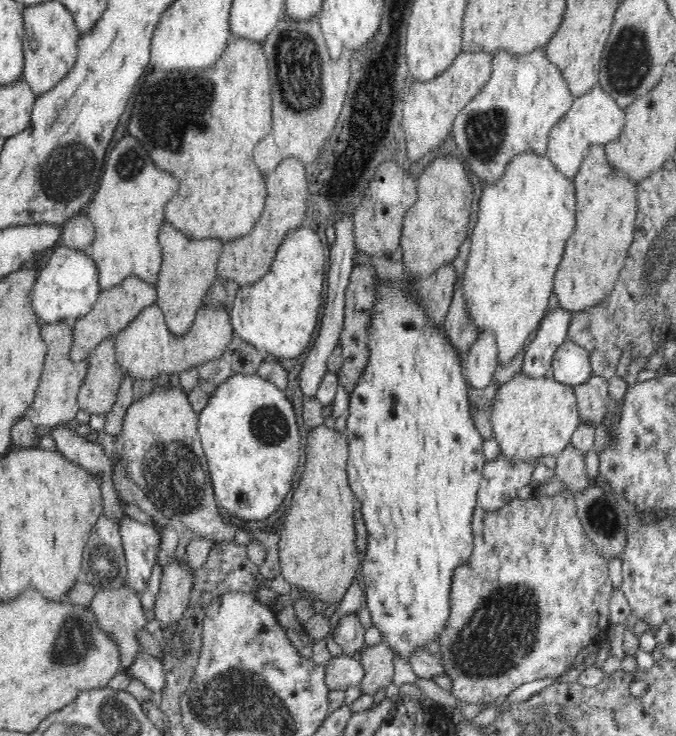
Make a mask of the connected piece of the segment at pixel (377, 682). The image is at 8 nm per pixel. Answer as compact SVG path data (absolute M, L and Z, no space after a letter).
M384 642L365 646L355 655L365 672L360 684L362 693L374 696L380 688L390 686L394 676L393 656L391 647Z

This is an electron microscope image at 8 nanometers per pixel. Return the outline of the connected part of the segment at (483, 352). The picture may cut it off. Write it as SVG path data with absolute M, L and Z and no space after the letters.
M490 330L481 331L472 349L462 358L463 375L469 388L486 388L498 364L498 345Z

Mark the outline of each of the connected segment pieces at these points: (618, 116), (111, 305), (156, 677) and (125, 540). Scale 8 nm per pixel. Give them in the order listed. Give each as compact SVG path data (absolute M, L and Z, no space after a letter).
M597 85L585 94L574 97L568 112L556 122L556 126L552 127L548 134L546 155L562 174L574 180L576 170L584 160L584 150L588 150L588 146L592 144L606 147L608 142L612 142L620 134L624 123L625 111L616 104L615 99L606 90Z
M129 275L129 278L116 287L102 291L89 314L71 323L73 331L71 360L74 363L88 360L90 354L105 340L104 338L115 337L120 330L128 327L129 322L136 319L145 307L155 305L156 302L157 289L152 287L151 283L136 278L135 275Z
M142 649L136 654L136 660L129 667L130 674L152 690L156 698L160 696L166 682L166 673L162 662Z
M123 515L117 519L117 528L127 565L126 583L141 595L148 586L148 578L157 562L160 535L152 525L144 525Z

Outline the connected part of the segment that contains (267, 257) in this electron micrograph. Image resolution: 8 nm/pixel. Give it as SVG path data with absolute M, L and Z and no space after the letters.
M286 158L268 178L266 178L267 200L260 220L254 224L252 230L242 238L223 243L223 249L217 264L217 277L225 281L232 281L238 287L259 282L268 268L274 262L274 256L282 242L285 233L300 228L306 218L308 208L308 178L304 164L298 158Z

